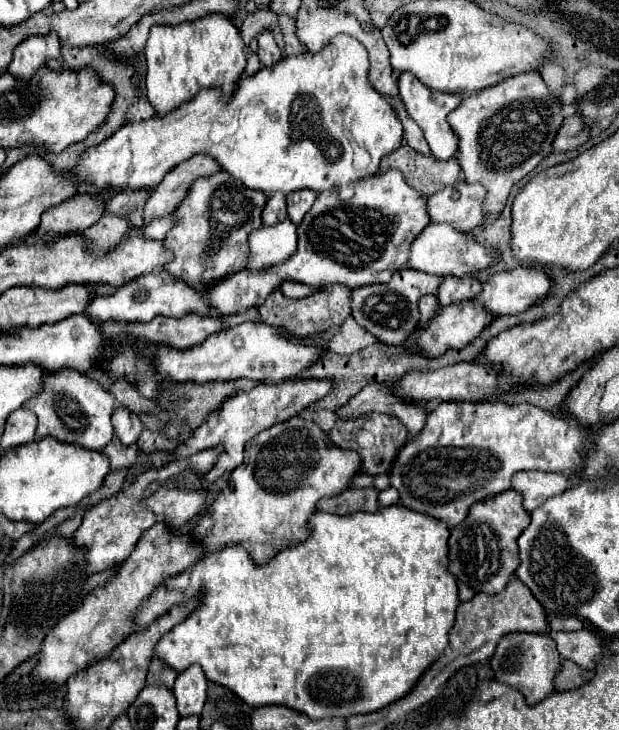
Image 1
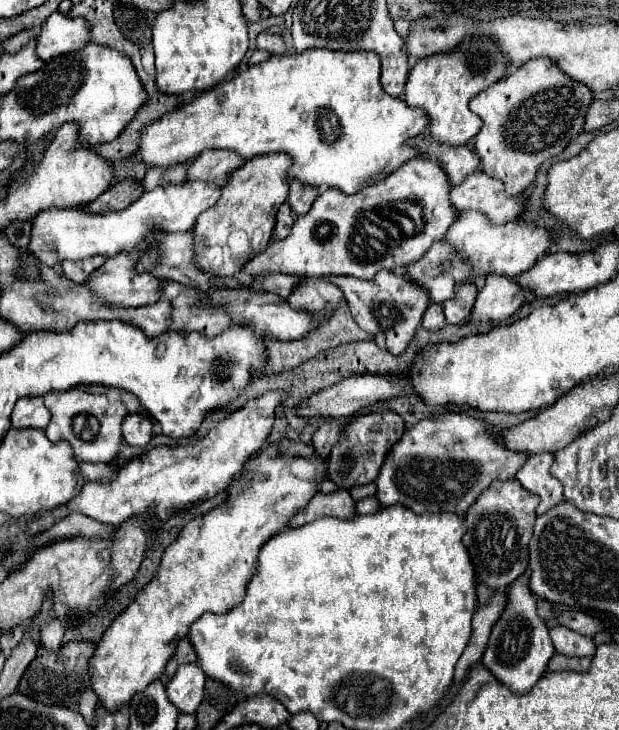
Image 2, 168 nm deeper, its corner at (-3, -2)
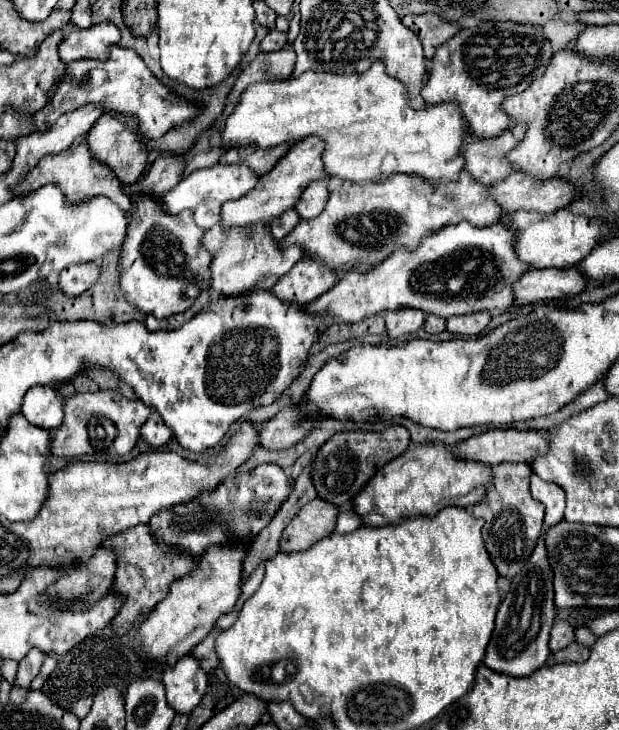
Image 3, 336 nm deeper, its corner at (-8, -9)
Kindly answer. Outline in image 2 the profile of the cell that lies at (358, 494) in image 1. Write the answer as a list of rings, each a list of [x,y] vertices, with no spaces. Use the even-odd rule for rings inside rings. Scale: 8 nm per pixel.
[[[339,489],[335,493],[317,493],[309,501],[309,505],[293,517],[291,527],[311,523],[311,521],[315,521],[323,515],[331,515],[331,517],[337,517],[337,519],[351,519],[351,517],[357,515],[355,507],[357,507],[357,501],[349,495],[349,491]]]

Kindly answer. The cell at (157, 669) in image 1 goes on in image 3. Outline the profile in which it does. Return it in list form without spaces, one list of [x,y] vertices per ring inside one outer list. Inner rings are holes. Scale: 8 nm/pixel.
[[[214,628],[214,630],[208,634],[208,638],[204,638],[204,640],[192,650],[192,656],[202,662],[202,668],[204,668],[206,672],[212,672],[212,670],[220,664],[220,660],[216,658],[216,650],[214,650],[216,634],[218,634],[218,630]]]

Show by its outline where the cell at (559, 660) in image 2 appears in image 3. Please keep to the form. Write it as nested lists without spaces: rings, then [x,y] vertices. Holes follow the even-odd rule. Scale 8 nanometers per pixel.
[[[576,640],[572,642],[572,646],[552,654],[554,662],[576,662],[576,660],[586,660],[588,658],[588,646],[584,644],[578,644]]]

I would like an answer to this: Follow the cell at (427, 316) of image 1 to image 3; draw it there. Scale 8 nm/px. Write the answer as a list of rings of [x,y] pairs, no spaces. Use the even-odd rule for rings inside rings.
[[[428,314],[428,316],[426,316],[426,322],[424,322],[424,330],[430,332],[430,334],[440,334],[440,332],[446,330],[446,320],[440,318],[440,316]]]

